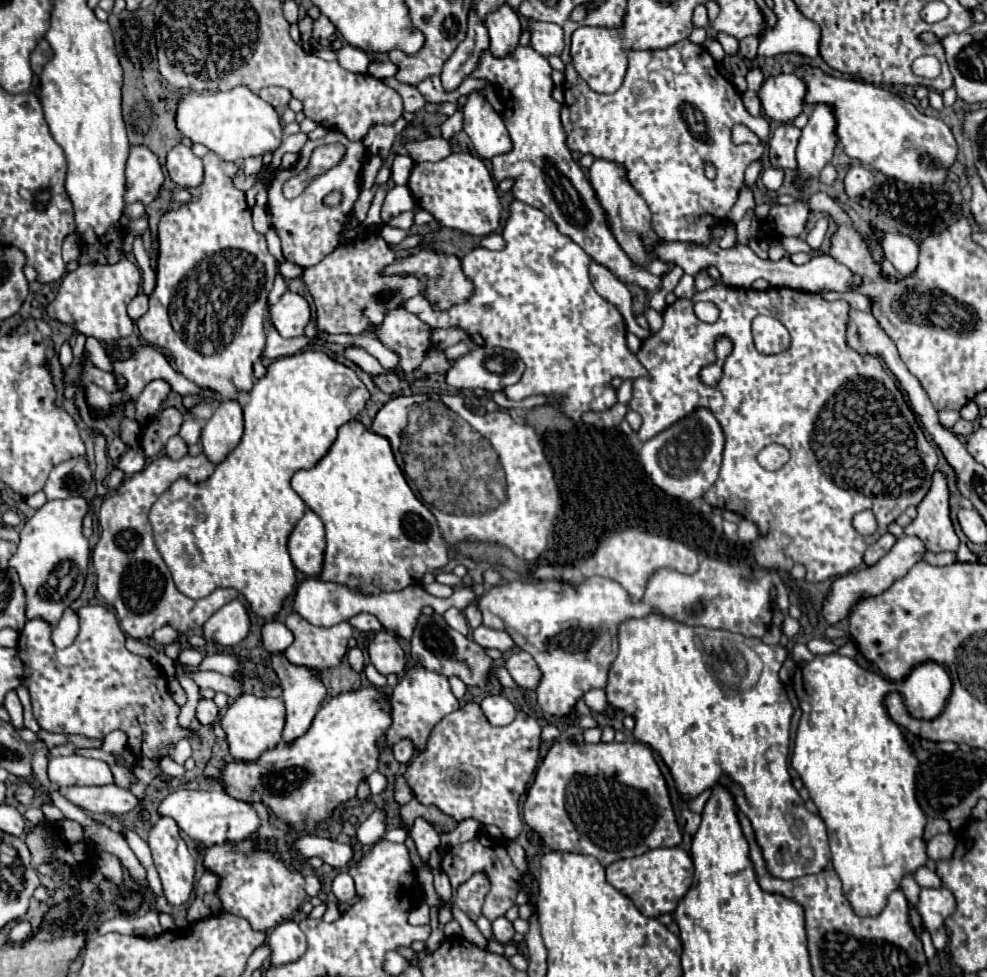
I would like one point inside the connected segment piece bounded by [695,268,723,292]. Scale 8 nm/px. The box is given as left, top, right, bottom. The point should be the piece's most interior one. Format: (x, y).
(703, 281)

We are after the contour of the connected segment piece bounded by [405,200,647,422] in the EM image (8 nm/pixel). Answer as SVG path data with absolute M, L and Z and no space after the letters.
M513 200L509 204L509 218L505 220L501 236L505 240L503 250L493 252L487 248L475 248L465 254L465 258L461 258L463 272L467 274L467 280L475 286L467 302L451 306L451 310L431 310L423 296L415 296L405 304L405 308L413 314L419 314L419 318L431 328L455 326L465 330L477 346L501 346L515 352L523 360L525 372L517 384L503 390L509 400L523 400L535 394L557 398L557 402L547 404L555 406L573 422L579 422L581 414L589 410L605 412L613 408L617 404L617 388L611 386L611 380L635 380L639 376L647 376L647 370L639 364L639 360L627 346L627 328L619 308L599 296L591 286L591 258L581 246L563 236L557 230L555 222L547 218L539 208L527 206L519 200Z

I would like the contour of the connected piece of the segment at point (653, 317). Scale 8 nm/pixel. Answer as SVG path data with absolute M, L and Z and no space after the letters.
M647 308L645 316L647 316L647 322L649 322L649 332L651 332L651 334L655 334L655 332L661 328L661 324L663 324L661 314L659 314L657 310L653 310L653 308Z

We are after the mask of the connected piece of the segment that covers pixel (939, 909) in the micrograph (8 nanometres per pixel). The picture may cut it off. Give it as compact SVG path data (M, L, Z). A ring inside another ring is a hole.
M947 886L923 888L917 910L933 938L937 952L943 952L949 942L947 932L945 932L945 918L955 912L955 896L951 894Z

